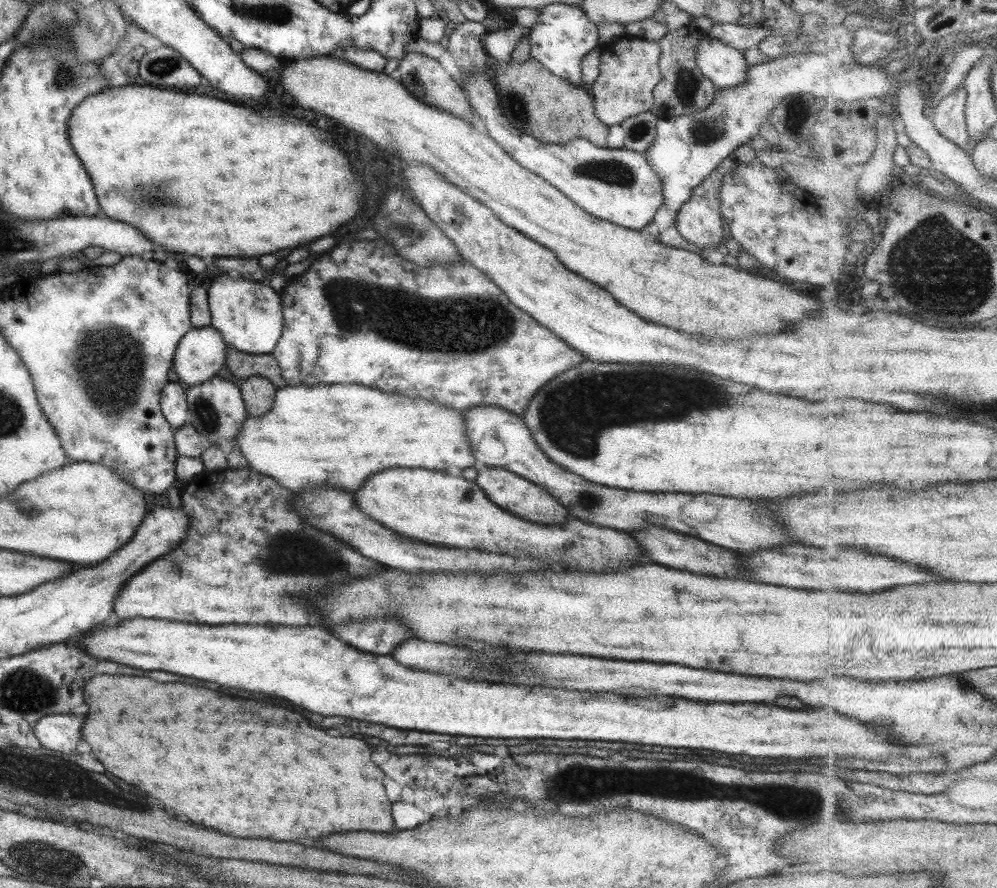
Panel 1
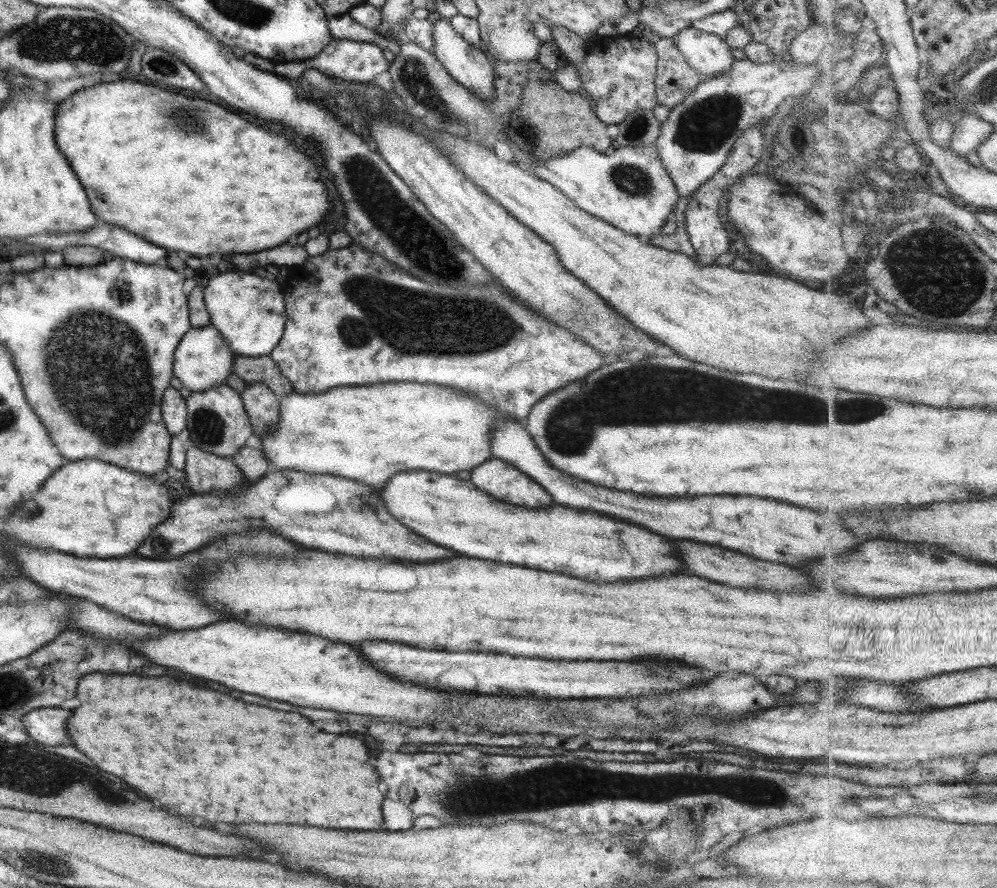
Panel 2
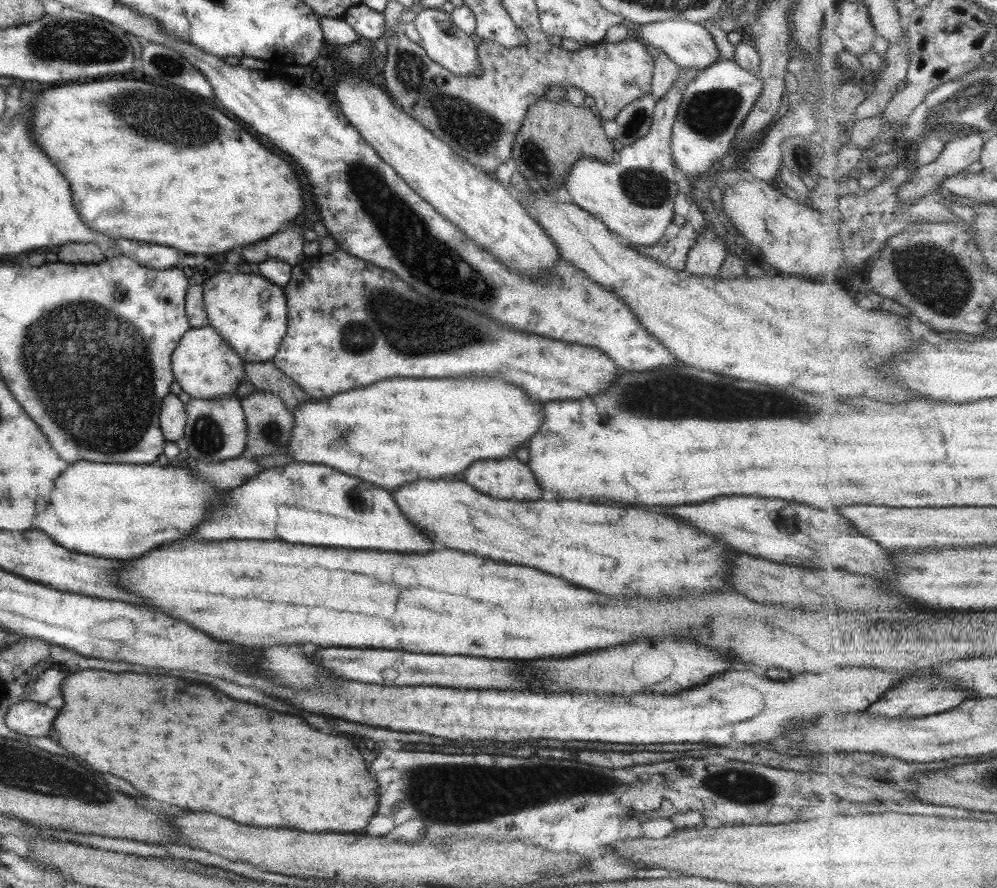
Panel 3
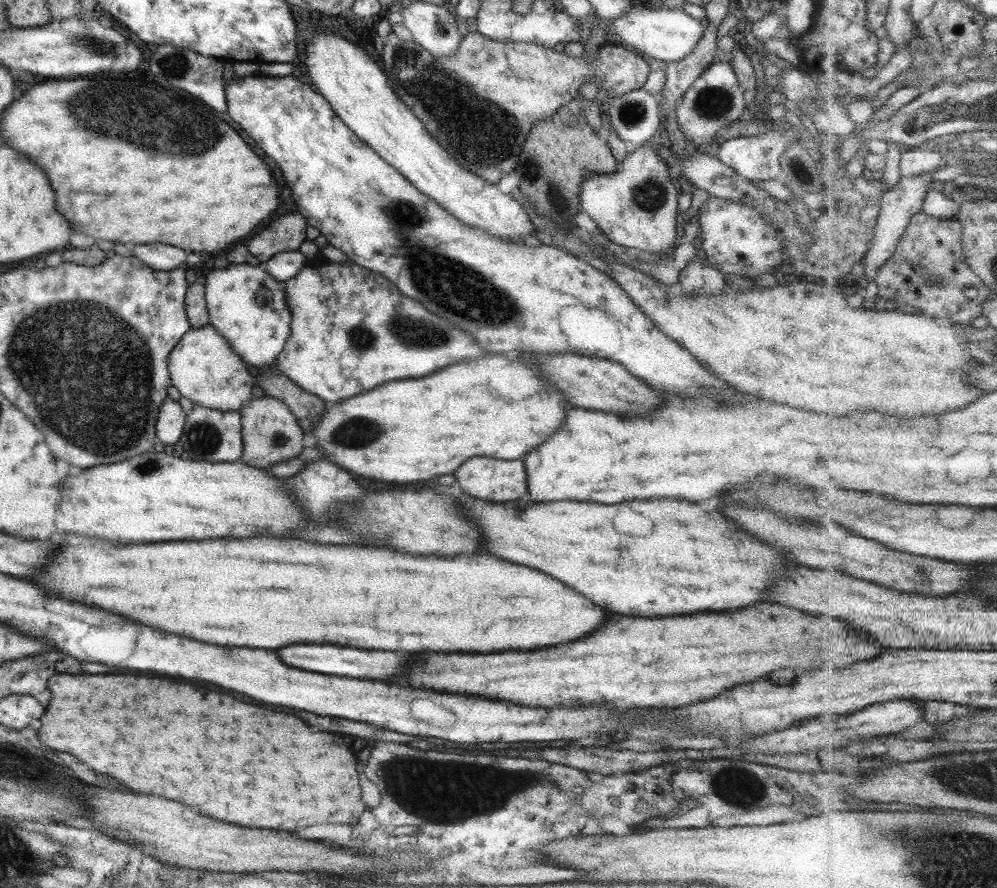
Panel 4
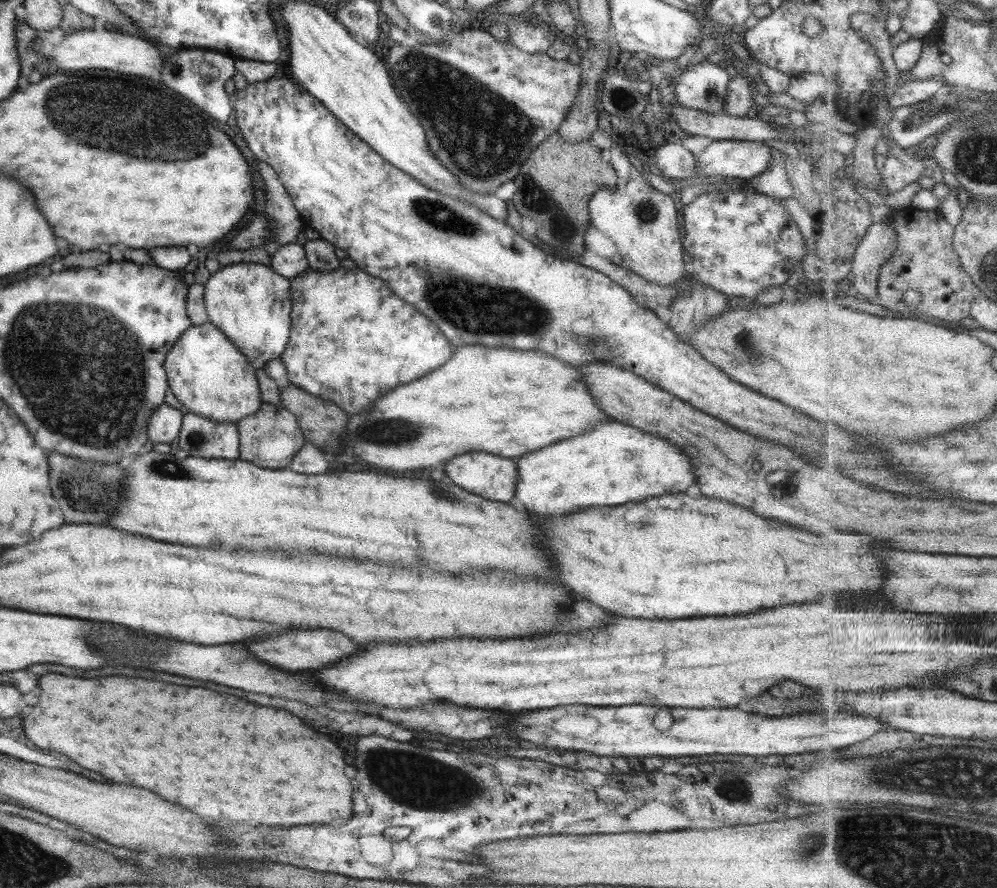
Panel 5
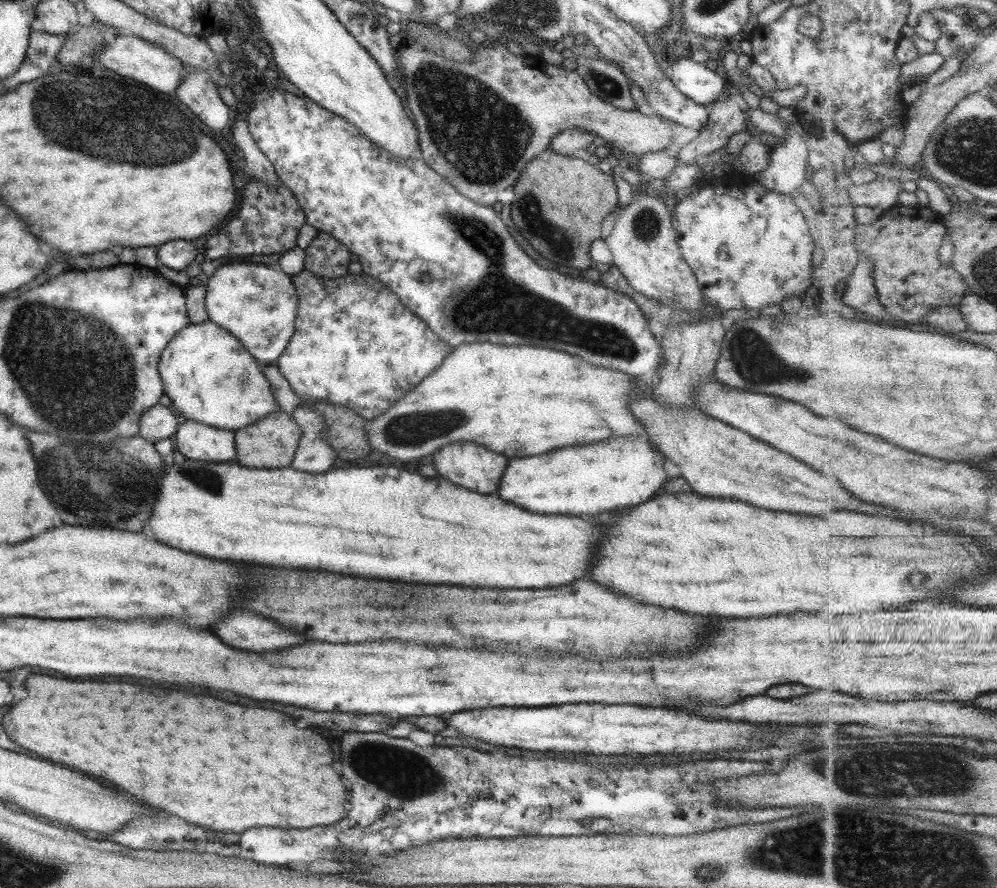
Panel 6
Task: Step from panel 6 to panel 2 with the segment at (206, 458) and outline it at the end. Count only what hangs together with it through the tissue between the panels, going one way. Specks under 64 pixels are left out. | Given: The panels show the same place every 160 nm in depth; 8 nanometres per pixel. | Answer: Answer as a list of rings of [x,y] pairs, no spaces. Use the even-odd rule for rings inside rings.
[[[225,383],[188,395],[185,432],[199,449],[215,456],[230,458],[245,444],[253,441],[252,428],[239,393]]]

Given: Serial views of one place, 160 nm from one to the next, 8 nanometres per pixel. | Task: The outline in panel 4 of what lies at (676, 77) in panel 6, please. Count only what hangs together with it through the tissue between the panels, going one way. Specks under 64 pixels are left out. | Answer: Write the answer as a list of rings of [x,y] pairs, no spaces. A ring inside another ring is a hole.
[[[717,60],[705,69],[674,104],[677,126],[695,148],[713,142],[721,129],[735,124],[745,105],[744,92],[738,85],[730,64]]]

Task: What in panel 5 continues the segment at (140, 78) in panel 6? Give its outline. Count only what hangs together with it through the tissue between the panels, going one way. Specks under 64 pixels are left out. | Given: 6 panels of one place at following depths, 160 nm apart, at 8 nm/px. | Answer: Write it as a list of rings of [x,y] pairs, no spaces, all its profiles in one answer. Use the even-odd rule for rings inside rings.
[[[106,29],[72,30],[60,37],[60,42],[54,44],[48,42],[48,36],[52,33],[45,32],[38,36],[33,43],[33,50],[39,56],[49,59],[50,62],[58,62],[63,72],[78,71],[83,69],[112,70],[123,74],[135,74],[144,78],[161,82],[163,56],[157,52],[156,44],[151,44],[146,39],[131,36],[127,33],[112,32]]]

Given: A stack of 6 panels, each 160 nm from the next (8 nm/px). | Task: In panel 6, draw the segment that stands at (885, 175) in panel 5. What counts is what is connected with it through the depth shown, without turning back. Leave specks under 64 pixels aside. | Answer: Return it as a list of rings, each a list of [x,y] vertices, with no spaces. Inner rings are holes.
[[[884,179],[879,185],[853,185],[850,184],[848,193],[853,202],[859,206],[877,206],[881,209],[888,209],[897,205],[897,196],[903,192],[903,186],[898,180]]]

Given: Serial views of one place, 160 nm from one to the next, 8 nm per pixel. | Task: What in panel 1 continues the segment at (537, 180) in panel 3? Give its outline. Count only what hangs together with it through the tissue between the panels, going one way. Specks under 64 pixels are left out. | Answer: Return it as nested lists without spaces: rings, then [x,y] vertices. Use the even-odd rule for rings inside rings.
[[[531,58],[521,64],[512,61],[496,63],[495,70],[493,84],[502,115],[517,131],[551,144],[583,138],[595,146],[606,146],[608,128],[594,115],[592,97],[586,87],[553,76]]]

